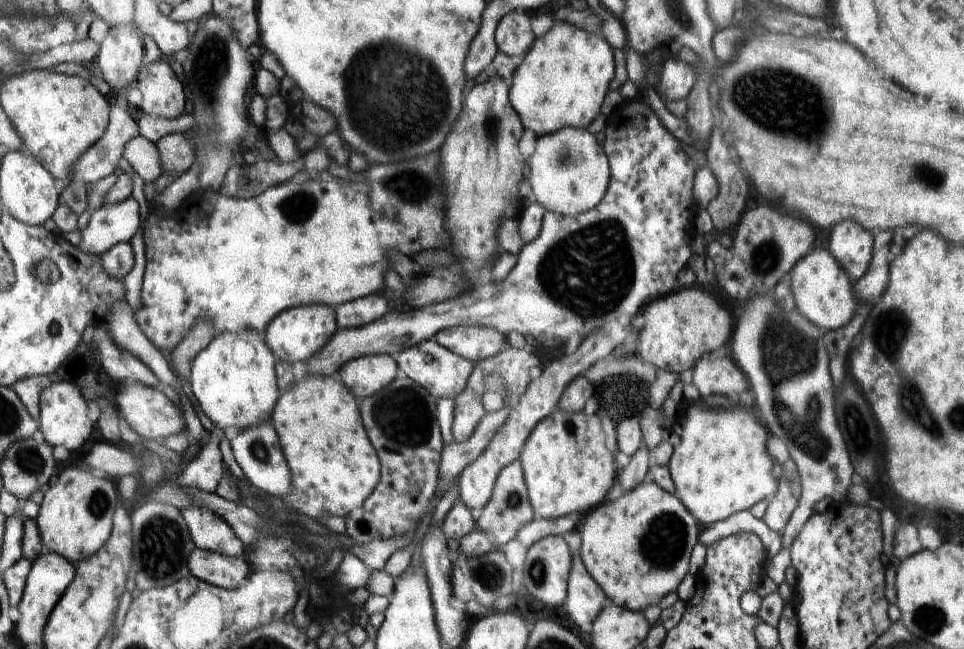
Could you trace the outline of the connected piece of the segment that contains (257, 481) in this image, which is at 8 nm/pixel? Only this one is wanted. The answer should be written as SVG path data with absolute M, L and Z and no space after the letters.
M271 422L260 423L251 429L242 431L230 440L230 446L245 478L256 488L276 497L289 494L293 488L291 469L283 453L282 440Z

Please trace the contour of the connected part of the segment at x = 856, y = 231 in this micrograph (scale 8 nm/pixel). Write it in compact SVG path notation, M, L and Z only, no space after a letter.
M844 220L834 228L834 238L830 236L825 248L831 255L834 252L835 261L854 281L866 274L873 258L872 236L850 220Z

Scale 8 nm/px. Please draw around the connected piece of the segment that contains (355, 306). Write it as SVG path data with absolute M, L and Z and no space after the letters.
M370 294L368 298L346 302L344 306L336 307L339 327L341 329L353 329L360 325L370 325L386 316L388 302L380 294Z

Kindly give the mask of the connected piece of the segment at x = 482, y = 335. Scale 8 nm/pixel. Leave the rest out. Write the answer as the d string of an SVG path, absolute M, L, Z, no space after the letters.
M482 325L447 328L437 332L432 339L471 363L493 357L507 346L504 334Z

